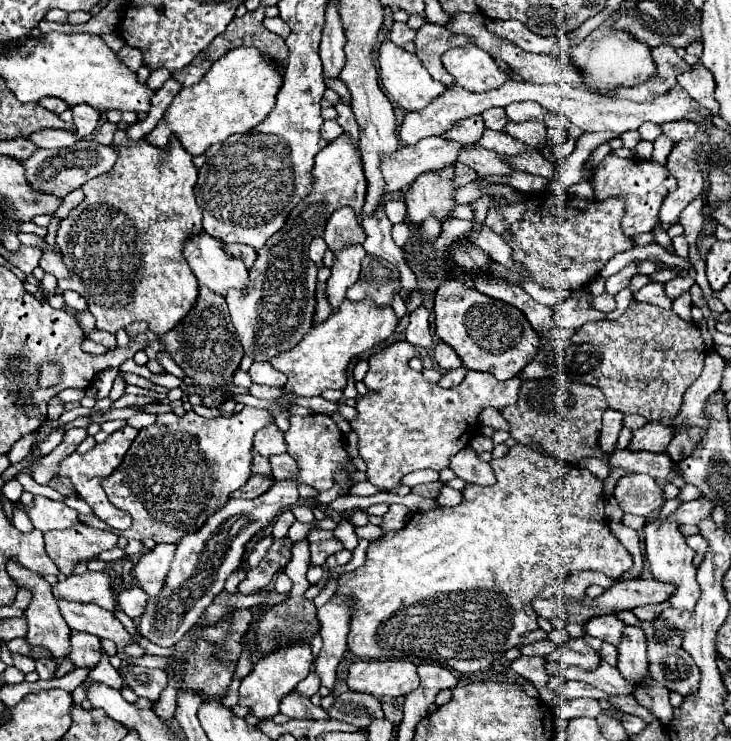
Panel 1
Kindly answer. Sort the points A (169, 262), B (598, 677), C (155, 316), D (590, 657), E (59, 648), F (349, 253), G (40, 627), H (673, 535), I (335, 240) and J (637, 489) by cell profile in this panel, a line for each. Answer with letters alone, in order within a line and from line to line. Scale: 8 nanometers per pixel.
A C
B
D
E G
F
H
I
J

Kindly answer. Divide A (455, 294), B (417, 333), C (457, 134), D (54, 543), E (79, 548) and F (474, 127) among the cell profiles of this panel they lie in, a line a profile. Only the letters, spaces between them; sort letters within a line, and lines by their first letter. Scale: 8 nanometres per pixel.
A
B
C F
D E

